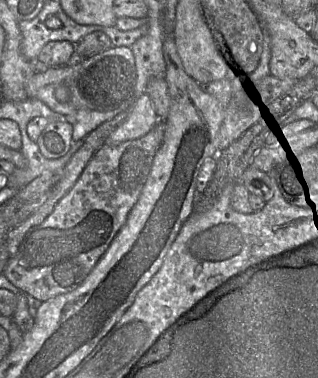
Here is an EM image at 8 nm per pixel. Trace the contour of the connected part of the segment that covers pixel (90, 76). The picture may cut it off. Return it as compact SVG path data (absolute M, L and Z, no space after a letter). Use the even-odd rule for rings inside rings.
M120 46L120 47L108 48L102 52L99 52L95 55L92 55L92 56L89 56L86 58L74 57L74 59L72 59L70 63L63 65L63 66L38 67L38 71L36 71L35 74L27 82L27 84L25 86L25 91L26 91L27 99L39 100L39 101L43 102L45 105L47 105L52 111L56 112L57 114L59 114L61 116L65 116L68 113L73 114L76 110L91 110L91 111L97 111L97 112L107 112L110 110L114 110L115 108L118 108L118 107L121 108L126 103L129 103L129 108L131 107L131 104L133 102L133 91L134 91L135 79L136 79L135 60L134 60L134 56L133 56L131 47ZM59 84L65 84L69 90L69 105L64 105L64 104L60 103L55 97L55 90Z

